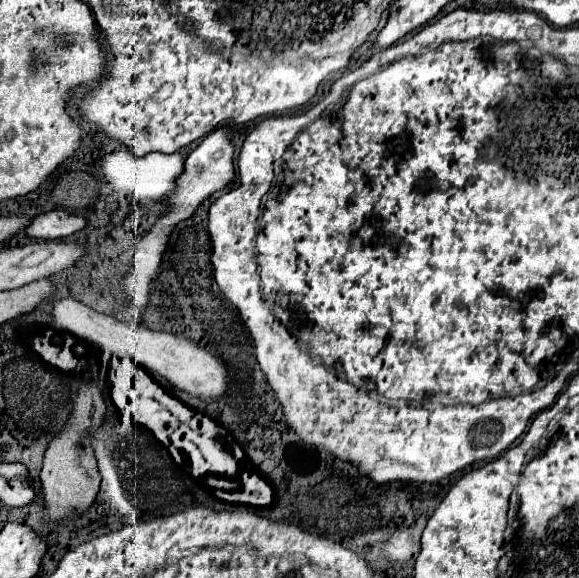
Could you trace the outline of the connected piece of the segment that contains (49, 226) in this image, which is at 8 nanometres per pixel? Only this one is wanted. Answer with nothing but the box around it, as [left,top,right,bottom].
[25,211,87,239]

